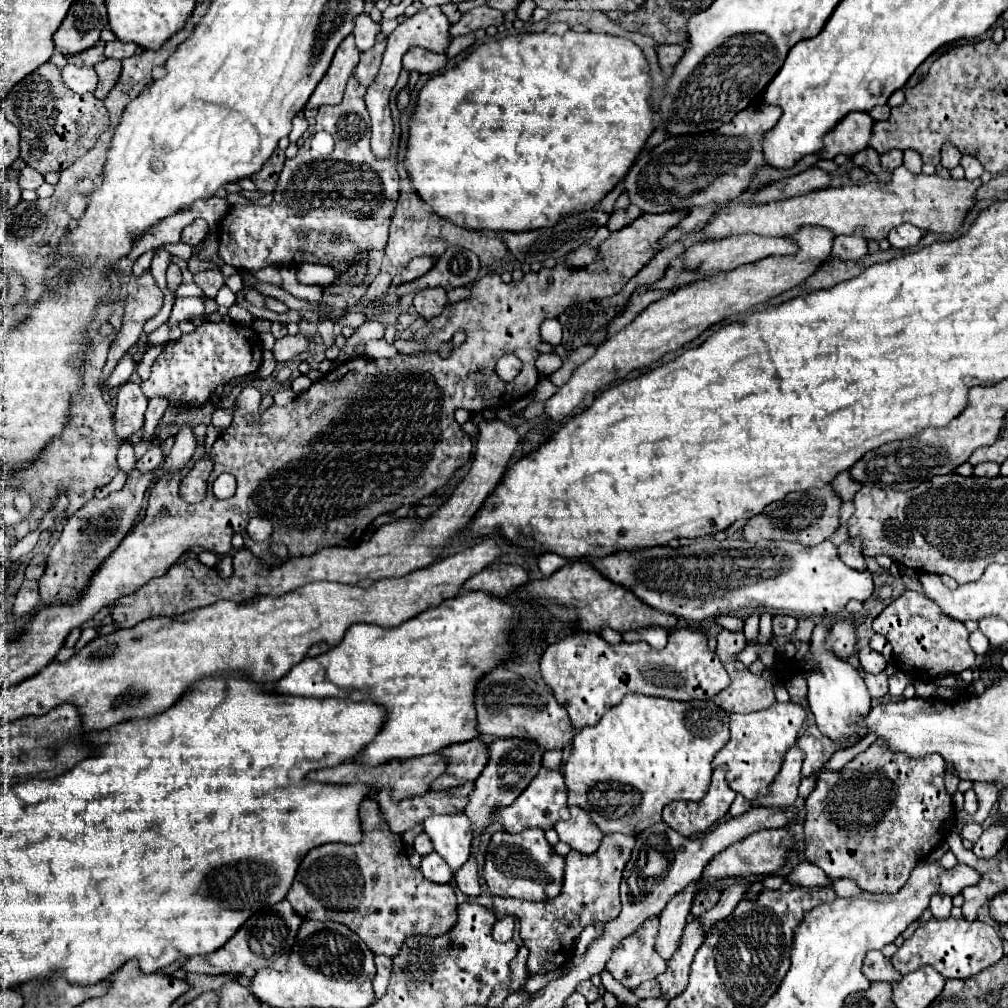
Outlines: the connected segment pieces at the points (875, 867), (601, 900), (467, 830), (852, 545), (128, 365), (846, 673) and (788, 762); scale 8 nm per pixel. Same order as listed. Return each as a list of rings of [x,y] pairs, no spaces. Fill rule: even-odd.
[[[871,744],[863,752],[863,768],[843,768],[839,772],[821,772],[817,788],[805,800],[803,818],[803,842],[805,860],[819,866],[827,878],[855,880],[869,892],[897,892],[909,878],[911,870],[929,858],[929,854],[941,846],[947,834],[955,826],[953,800],[943,784],[945,760],[939,754],[927,754],[923,758],[909,758],[905,754],[893,754],[883,744]]]
[[[609,834],[603,838],[599,850],[591,856],[583,856],[571,850],[565,856],[565,876],[563,876],[561,894],[551,900],[529,902],[529,900],[501,898],[501,896],[491,898],[491,910],[497,916],[513,914],[521,922],[521,940],[529,948],[527,970],[531,974],[547,974],[569,964],[573,958],[573,942],[589,922],[593,920],[605,922],[619,916],[621,872],[631,858],[633,846],[635,846],[633,836]]]
[[[465,812],[437,814],[429,816],[421,824],[423,832],[433,842],[435,852],[445,858],[453,872],[457,872],[469,860],[471,854],[473,832],[469,816]]]
[[[847,540],[843,542],[839,548],[839,558],[849,566],[849,568],[857,568],[857,570],[865,570],[865,558],[861,554],[861,546],[859,546],[859,540]]]
[[[125,354],[125,358],[117,364],[115,372],[113,372],[113,374],[111,374],[111,378],[107,380],[107,386],[109,386],[109,388],[113,388],[113,386],[121,386],[121,384],[125,384],[125,382],[131,378],[131,374],[133,374],[135,366],[137,366],[137,362],[133,360],[133,356]]]
[[[819,624],[813,630],[811,636],[811,662],[813,662],[813,670],[805,672],[805,680],[809,686],[809,694],[807,694],[807,702],[809,708],[815,716],[815,722],[819,724],[819,730],[829,736],[829,738],[841,738],[841,740],[855,740],[859,738],[859,726],[861,724],[857,720],[861,720],[861,716],[865,716],[871,710],[871,698],[869,692],[865,688],[865,682],[859,674],[857,668],[853,668],[847,660],[835,656],[827,644],[825,644],[825,636],[827,630]]]
[[[793,746],[785,754],[785,762],[781,766],[781,772],[775,776],[775,780],[769,786],[767,794],[759,794],[755,800],[751,800],[751,806],[775,806],[775,808],[789,808],[797,800],[797,788],[801,782],[801,762],[803,752]]]

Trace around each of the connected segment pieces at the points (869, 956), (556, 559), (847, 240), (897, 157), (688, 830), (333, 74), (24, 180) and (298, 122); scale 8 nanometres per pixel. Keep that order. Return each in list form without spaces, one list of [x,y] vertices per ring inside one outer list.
[[[871,950],[871,952],[865,954],[863,974],[871,982],[897,982],[897,980],[901,980],[901,972],[895,970],[895,966],[891,964],[891,960],[885,958],[877,950]]]
[[[547,552],[547,554],[543,554],[541,556],[541,560],[539,560],[539,568],[541,568],[541,572],[543,572],[543,576],[551,576],[557,568],[561,568],[569,562],[573,562],[571,558],[565,558],[565,556],[559,556],[559,554],[555,554],[555,552]]]
[[[855,234],[855,236],[837,236],[833,240],[833,248],[831,248],[829,258],[859,260],[865,254],[867,254],[867,244],[859,234]]]
[[[889,150],[887,154],[881,156],[881,168],[887,172],[893,172],[897,166],[903,162],[903,152],[901,150]]]
[[[719,766],[713,770],[713,780],[699,802],[671,802],[663,808],[663,822],[669,824],[673,830],[677,830],[683,836],[691,836],[695,832],[707,830],[713,822],[721,820],[729,806],[735,800],[735,792],[729,788],[725,780],[727,766]]]
[[[349,34],[339,44],[331,66],[329,66],[327,74],[323,76],[323,80],[319,82],[319,88],[315,88],[315,92],[311,94],[307,108],[319,108],[325,104],[339,104],[343,98],[345,84],[347,84],[349,76],[353,74],[353,70],[357,68],[357,64],[359,64],[359,50],[355,46],[353,34]]]
[[[25,166],[25,168],[21,170],[21,176],[19,176],[19,186],[21,186],[21,188],[37,190],[41,184],[43,184],[43,174],[39,174],[35,168]]]
[[[293,118],[293,130],[291,130],[291,134],[289,134],[289,140],[291,142],[297,142],[301,136],[303,136],[303,132],[307,130],[307,120],[303,120],[303,118]]]

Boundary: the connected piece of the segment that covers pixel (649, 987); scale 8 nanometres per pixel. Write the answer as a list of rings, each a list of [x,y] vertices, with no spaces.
[[[647,980],[639,988],[635,988],[633,992],[639,998],[659,998],[661,996],[661,988],[659,988],[659,982],[657,980]]]

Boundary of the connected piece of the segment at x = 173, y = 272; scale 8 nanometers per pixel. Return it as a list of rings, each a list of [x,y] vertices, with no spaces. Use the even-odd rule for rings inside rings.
[[[171,264],[167,268],[167,286],[169,286],[169,290],[175,290],[179,284],[181,284],[181,270],[177,264]]]

